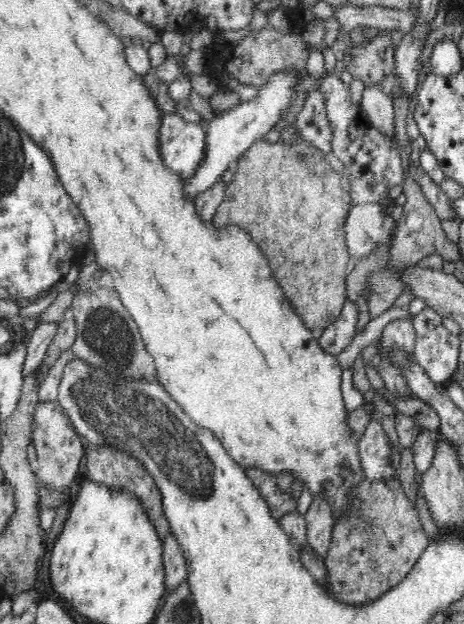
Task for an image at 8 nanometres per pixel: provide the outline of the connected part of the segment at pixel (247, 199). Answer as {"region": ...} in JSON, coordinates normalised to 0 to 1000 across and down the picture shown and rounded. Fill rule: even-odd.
{"region":[[[649,220],[627,231],[608,224],[584,229],[554,223],[509,255],[502,285],[483,306],[483,322],[470,329],[455,353],[466,367],[509,357],[530,369],[565,405],[578,412],[582,433],[612,465],[612,474],[655,514],[681,545],[728,513],[746,473],[746,421],[752,405],[744,391],[744,354],[754,335],[754,288],[724,276],[694,240]]]}

